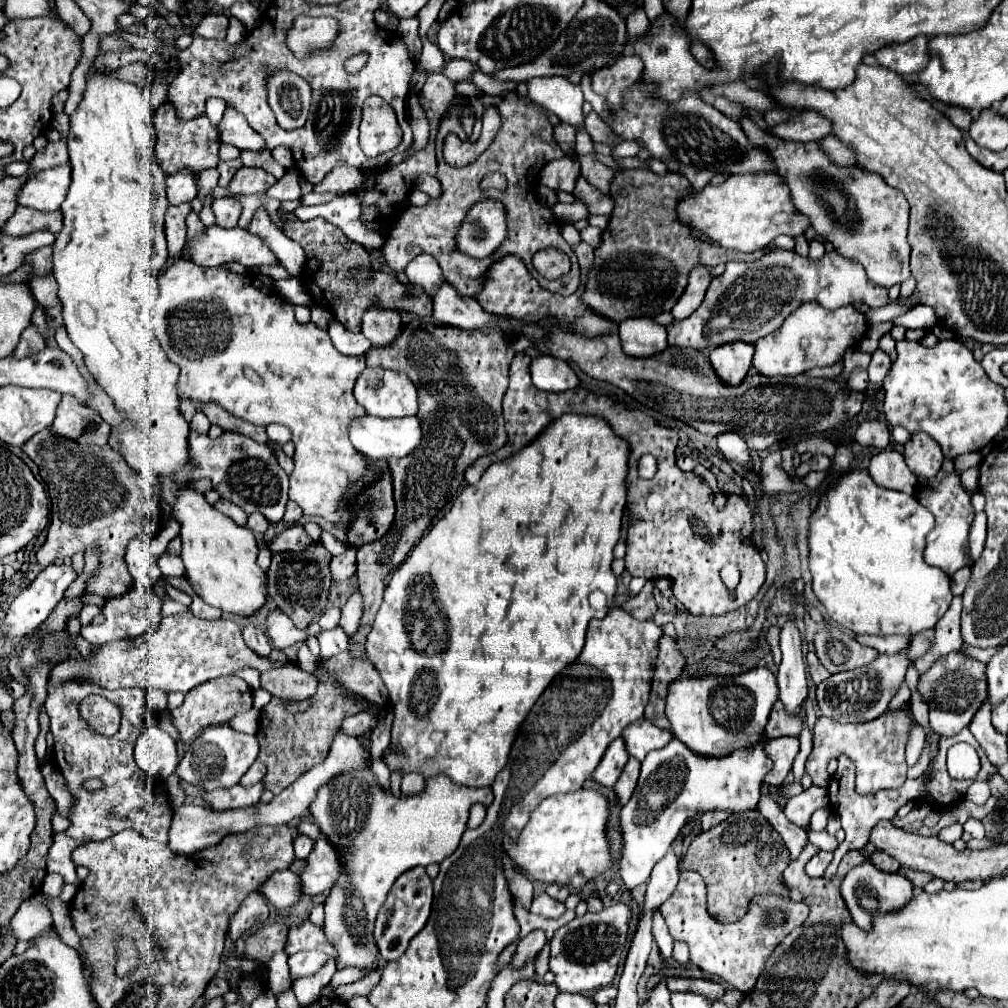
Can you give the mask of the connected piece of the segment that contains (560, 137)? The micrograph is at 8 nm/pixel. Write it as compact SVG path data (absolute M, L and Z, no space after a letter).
M560 123L554 127L553 133L559 147L566 153L572 154L576 142L576 127L566 123Z

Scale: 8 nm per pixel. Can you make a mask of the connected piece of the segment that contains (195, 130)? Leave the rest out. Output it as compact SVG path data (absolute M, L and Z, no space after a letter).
M161 103L155 111L153 117L153 125L157 131L157 147L155 147L155 155L157 155L157 163L161 165L161 169L165 173L177 173L183 167L195 169L195 173L199 173L203 167L217 167L219 163L219 131L217 127L211 125L211 121L207 119L207 115L201 115L193 121L187 123L179 123L177 115L175 115L175 107L171 103Z

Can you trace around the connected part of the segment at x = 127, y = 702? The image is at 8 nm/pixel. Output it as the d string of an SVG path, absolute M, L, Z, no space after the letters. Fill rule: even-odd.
M67 679L59 685L49 685L49 695L45 701L45 709L51 717L51 733L55 739L53 745L53 763L59 767L63 777L67 777L67 785L71 785L71 793L75 793L75 813L71 813L71 827L65 833L53 835L53 845L47 855L47 871L59 873L67 883L79 885L75 865L71 861L71 851L83 841L101 841L123 829L135 829L147 839L167 843L169 835L169 801L163 791L159 779L147 777L133 759L133 747L137 737L145 727L145 691L143 689L119 689L109 691L105 687L93 685L91 681ZM99 693L109 701L117 703L123 711L123 725L113 737L105 737L89 729L87 721L79 715L81 697ZM99 779L103 781L103 789L89 793L85 791L85 781Z

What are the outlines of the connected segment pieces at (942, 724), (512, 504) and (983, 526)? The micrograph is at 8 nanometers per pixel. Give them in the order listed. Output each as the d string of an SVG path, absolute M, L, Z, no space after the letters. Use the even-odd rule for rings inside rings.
M953 651L937 659L931 669L925 671L923 677L919 677L917 691L929 705L931 729L943 737L953 737L971 723L971 719L987 699L987 665L965 655L963 651Z
M577 413L563 415L559 421L551 423L551 429L547 429L547 433L543 433L543 437L535 441L535 445L529 445L527 449L523 449L523 453L517 453L515 457L509 457L507 461L491 465L487 473L483 473L477 485L467 485L459 493L459 497L453 501L453 507L431 527L427 535L423 535L423 539L419 541L419 545L415 545L415 549L403 561L403 565L399 565L393 571L391 581L387 583L387 589L385 589L385 599L381 603L381 609L377 613L373 629L367 635L367 643L365 643L371 663L379 671L389 691L389 707L395 715L393 727L391 727L391 751L385 751L381 755L383 763L393 773L401 773L401 775L419 773L425 779L447 775L453 783L467 785L467 787L493 785L497 773L507 765L507 757L511 753L513 741L527 713L531 711L539 695L547 689L551 679L565 665L571 665L579 657L585 645L587 623L593 617L605 617L607 611L591 609L587 599L589 593L599 589L607 595L609 603L615 595L617 581L611 571L611 563L613 563L613 547L619 541L621 517L625 511L627 453L629 453L629 445L621 437L615 437L611 433L611 427L603 419L579 417ZM439 617L447 625L447 637L439 637Z
M977 513L971 529L969 529L969 551L971 551L971 561L977 561L985 549L985 539L987 539L987 519L985 513Z

